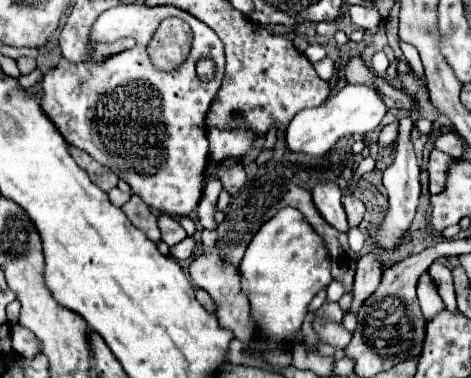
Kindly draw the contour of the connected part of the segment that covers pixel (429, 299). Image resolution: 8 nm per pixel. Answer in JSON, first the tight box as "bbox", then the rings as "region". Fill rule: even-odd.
{"bbox":[418,273,444,321],"region":[[[422,273],[418,279],[418,301],[422,307],[422,313],[426,317],[426,321],[430,321],[438,311],[444,309],[444,301],[438,295],[438,287],[434,285],[430,273]]]}

